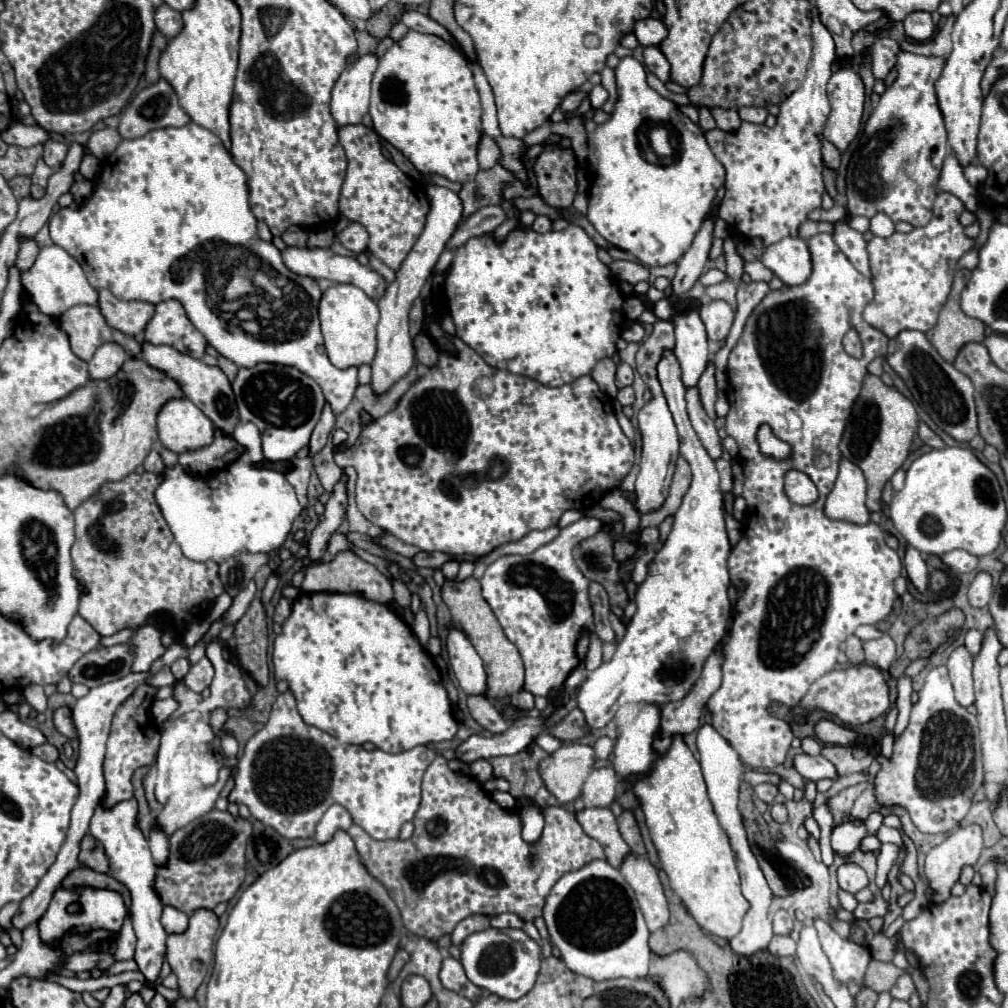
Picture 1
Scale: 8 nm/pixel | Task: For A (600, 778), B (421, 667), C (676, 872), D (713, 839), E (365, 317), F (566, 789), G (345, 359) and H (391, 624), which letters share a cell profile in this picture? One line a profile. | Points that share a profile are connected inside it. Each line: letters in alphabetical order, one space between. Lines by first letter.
A
B H
C D
E G
F

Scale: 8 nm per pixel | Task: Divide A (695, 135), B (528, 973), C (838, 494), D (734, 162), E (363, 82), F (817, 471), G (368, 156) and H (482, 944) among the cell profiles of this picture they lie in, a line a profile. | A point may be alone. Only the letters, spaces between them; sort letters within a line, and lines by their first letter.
A
B H
C
D
E
F
G

